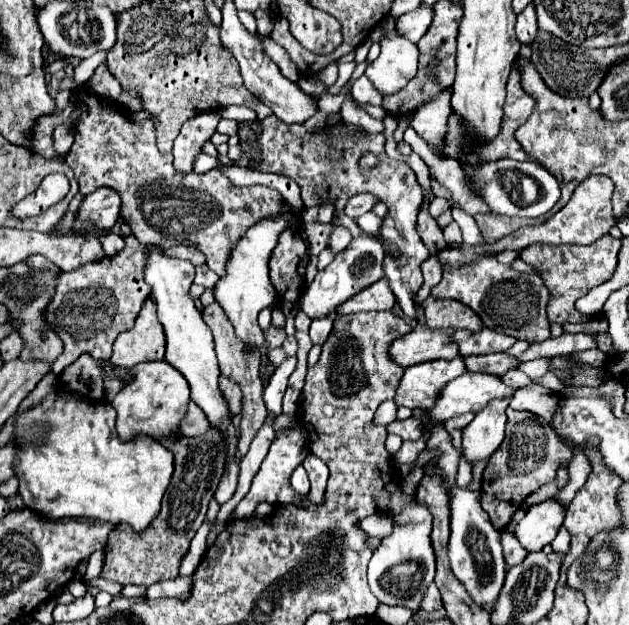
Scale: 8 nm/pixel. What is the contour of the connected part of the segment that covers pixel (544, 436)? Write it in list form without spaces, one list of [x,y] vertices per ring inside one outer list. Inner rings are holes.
[[[508,407],[506,415],[506,437],[488,461],[482,479],[482,507],[490,515],[496,529],[506,527],[514,511],[520,507],[522,499],[526,499],[540,485],[552,481],[556,477],[556,469],[560,465],[568,465],[572,457],[572,449],[564,445],[560,437],[556,437],[556,433],[534,413],[514,411]]]

